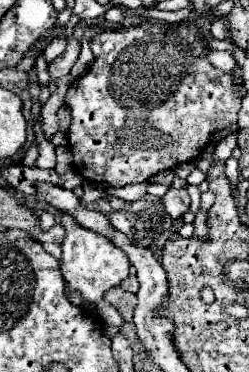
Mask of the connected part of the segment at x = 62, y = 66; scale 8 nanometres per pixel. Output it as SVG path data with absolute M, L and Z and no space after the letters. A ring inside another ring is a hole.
M68 37L68 45L66 45L66 51L56 57L50 65L48 65L48 71L52 75L52 79L58 79L58 77L66 77L74 65L74 61L78 59L80 55L80 43L74 39L74 37Z

